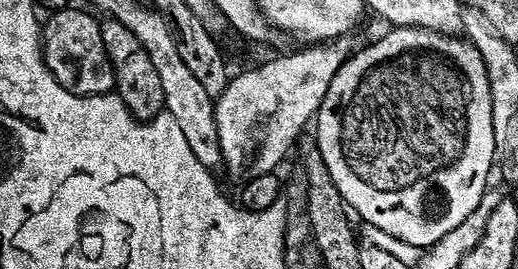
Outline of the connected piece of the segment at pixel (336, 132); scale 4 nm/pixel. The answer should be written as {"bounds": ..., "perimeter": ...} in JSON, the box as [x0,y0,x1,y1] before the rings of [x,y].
{"bounds":[313,27,497,250],"perimeter":[[[392,27],[376,44],[363,48],[359,53],[343,61],[339,73],[336,74],[327,96],[323,99],[317,115],[314,117],[315,128],[313,135],[317,139],[321,150],[321,157],[328,166],[329,174],[341,190],[343,200],[348,209],[356,217],[368,220],[368,225],[377,230],[385,230],[386,234],[393,234],[409,246],[426,250],[431,245],[444,238],[445,234],[460,226],[465,218],[469,218],[484,192],[489,188],[487,175],[491,172],[491,163],[495,160],[497,149],[493,134],[493,106],[491,105],[491,82],[487,77],[485,62],[478,48],[470,39],[458,40],[460,37],[446,32],[434,32],[428,28],[396,28]]]}

